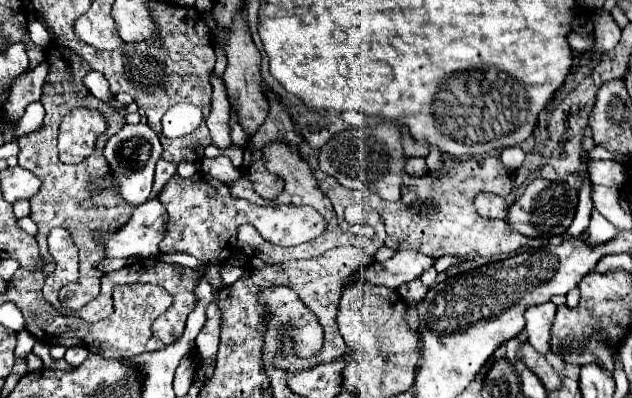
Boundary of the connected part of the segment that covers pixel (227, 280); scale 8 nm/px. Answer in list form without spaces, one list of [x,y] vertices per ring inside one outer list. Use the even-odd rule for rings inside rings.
[[[223,266],[221,268],[221,274],[223,274],[223,284],[229,286],[229,284],[235,284],[241,276],[243,276],[245,268],[237,268],[237,266]]]

